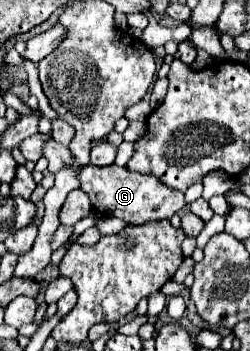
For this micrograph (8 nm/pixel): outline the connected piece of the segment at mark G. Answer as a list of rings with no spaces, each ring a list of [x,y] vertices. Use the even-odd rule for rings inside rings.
[[[87,165],[79,173],[79,179],[81,179],[81,189],[91,197],[93,211],[101,215],[113,215],[113,217],[125,219],[133,225],[171,219],[185,205],[185,197],[181,191],[165,187],[163,183],[159,183],[159,179],[151,175],[131,173],[125,167],[117,167],[117,165],[109,165],[109,167]]]

